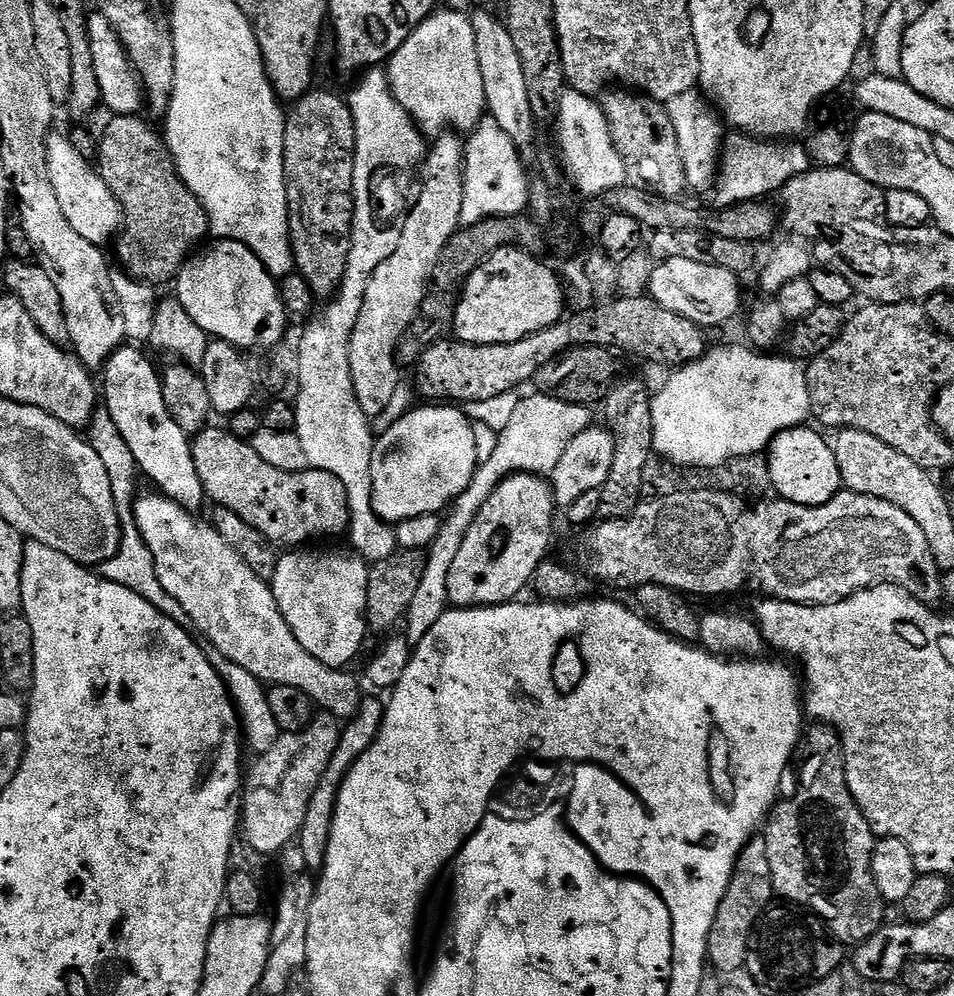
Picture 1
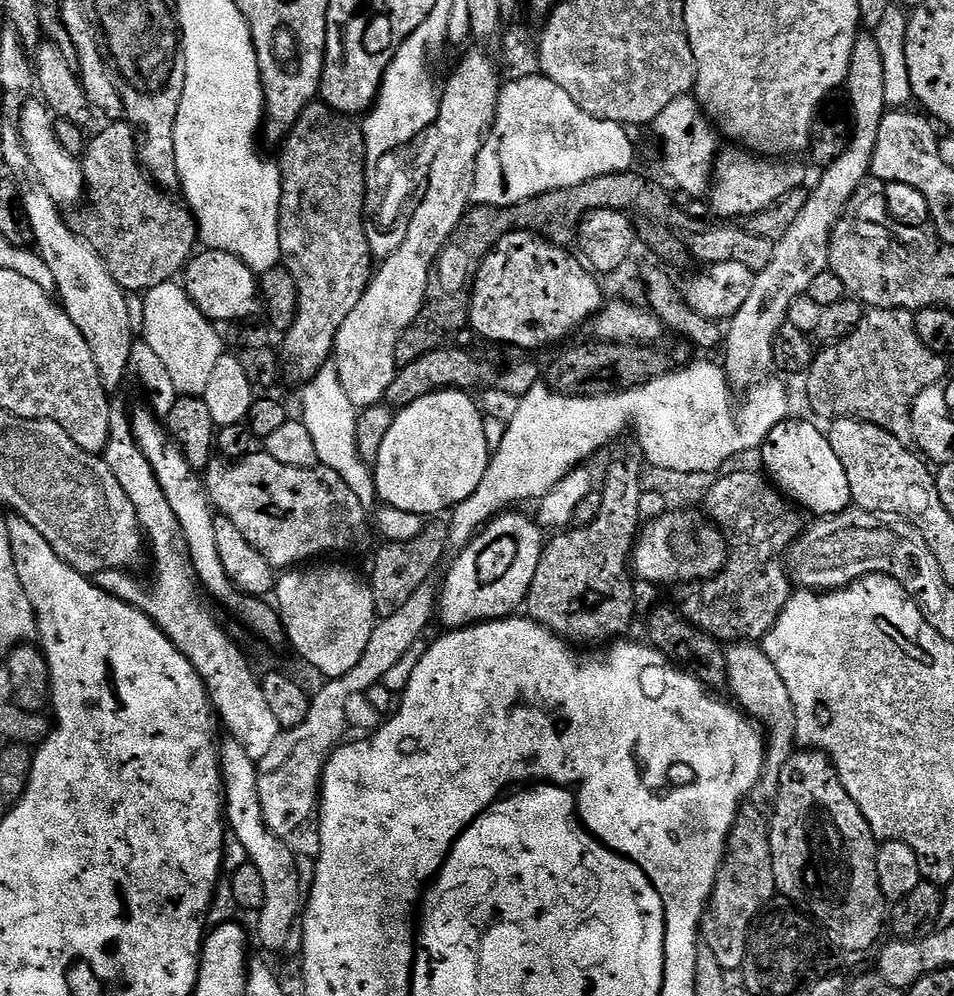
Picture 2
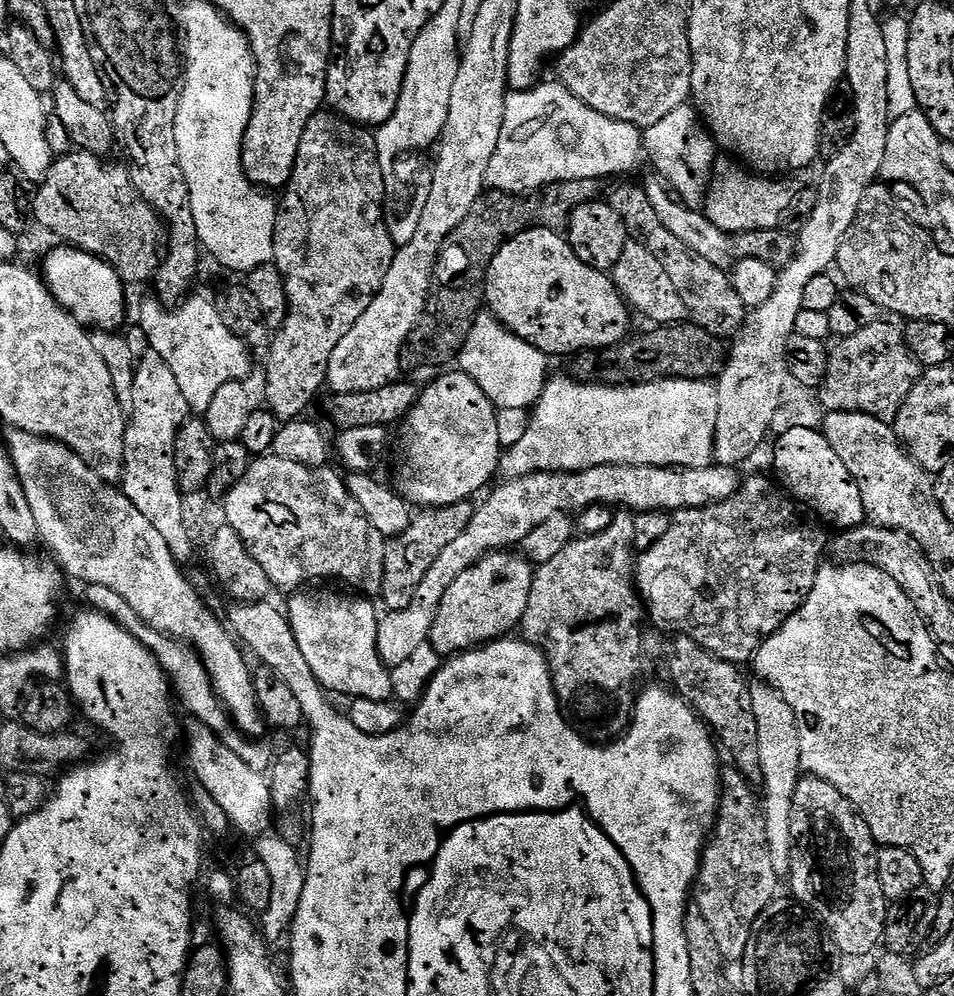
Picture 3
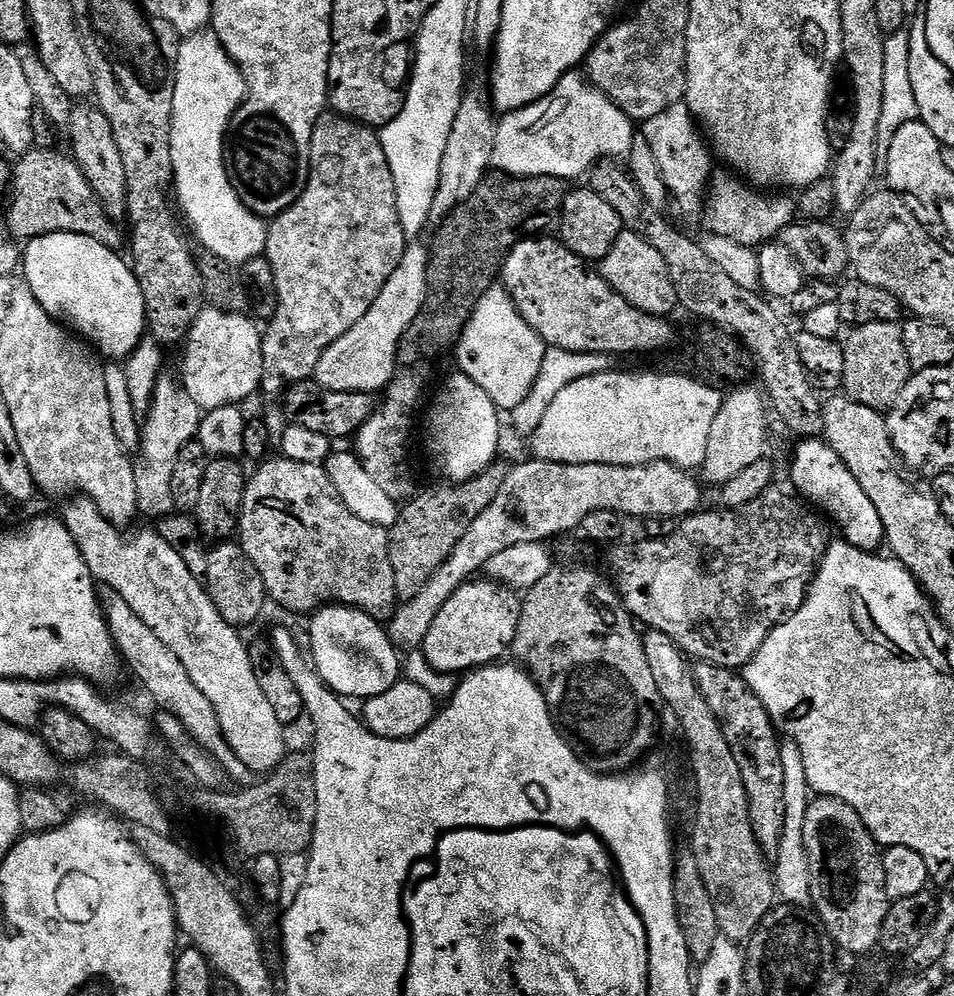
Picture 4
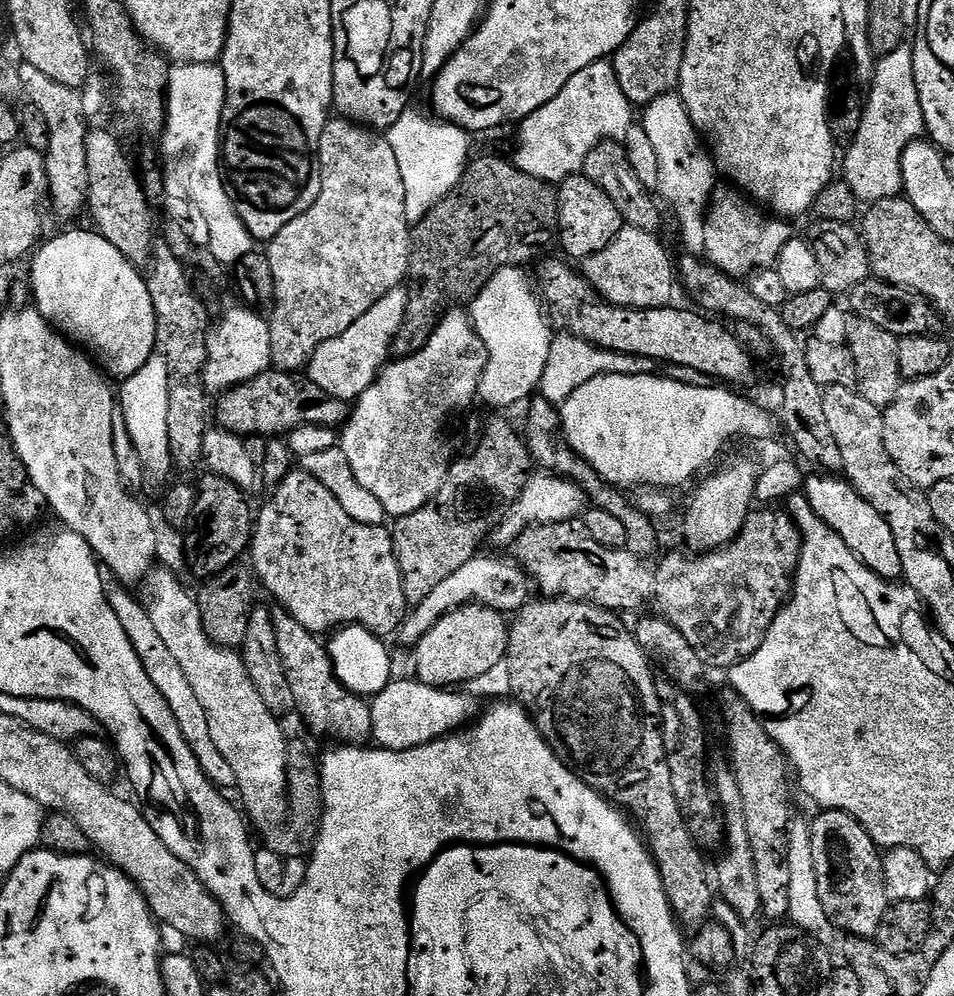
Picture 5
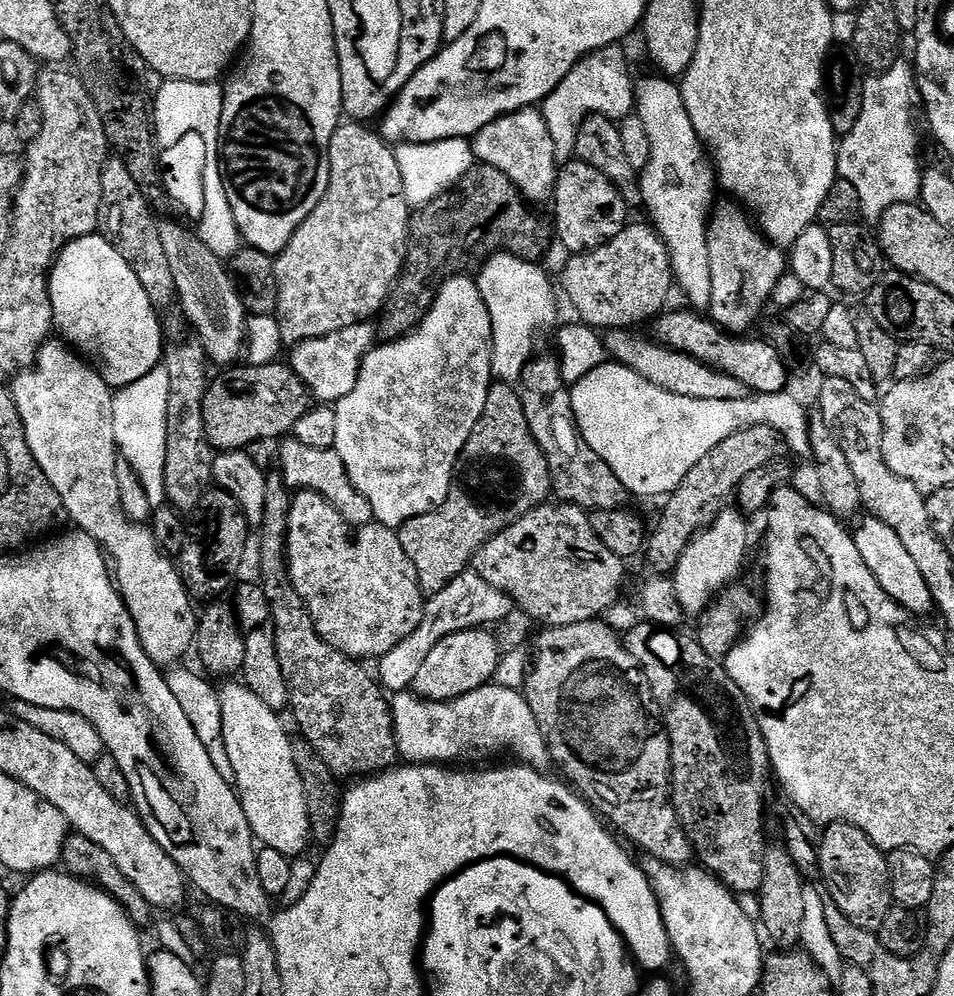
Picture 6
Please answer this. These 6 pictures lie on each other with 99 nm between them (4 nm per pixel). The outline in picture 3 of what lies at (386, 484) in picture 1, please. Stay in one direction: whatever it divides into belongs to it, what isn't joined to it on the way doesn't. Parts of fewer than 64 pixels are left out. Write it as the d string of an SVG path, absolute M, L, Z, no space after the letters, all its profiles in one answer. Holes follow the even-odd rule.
M459 370L447 372L440 374L445 376L438 377L425 392L423 389L419 393L415 406L406 417L408 445L404 448L404 461L400 464L394 487L409 505L421 509L441 508L472 498L479 488L487 489L493 483L492 475L497 475L500 466L502 449L498 442L498 409L488 400L474 378Z

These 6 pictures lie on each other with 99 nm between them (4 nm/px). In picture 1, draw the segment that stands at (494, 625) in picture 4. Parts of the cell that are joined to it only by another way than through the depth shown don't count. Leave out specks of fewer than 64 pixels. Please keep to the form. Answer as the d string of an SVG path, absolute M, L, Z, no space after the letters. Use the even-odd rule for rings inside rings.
M516 472L505 478L478 510L478 518L470 526L454 566L450 566L450 579L446 582L449 605L489 608L515 601L519 597L516 595L535 581L538 566L545 563L556 512L556 497L545 477Z

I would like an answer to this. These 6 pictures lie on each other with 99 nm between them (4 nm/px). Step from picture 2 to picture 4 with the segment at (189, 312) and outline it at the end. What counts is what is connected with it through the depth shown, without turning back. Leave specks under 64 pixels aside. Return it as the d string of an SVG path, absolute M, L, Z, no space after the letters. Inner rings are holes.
M211 306L200 312L184 344L180 381L202 412L243 403L259 391L265 376L263 340L263 331L245 313L224 312Z

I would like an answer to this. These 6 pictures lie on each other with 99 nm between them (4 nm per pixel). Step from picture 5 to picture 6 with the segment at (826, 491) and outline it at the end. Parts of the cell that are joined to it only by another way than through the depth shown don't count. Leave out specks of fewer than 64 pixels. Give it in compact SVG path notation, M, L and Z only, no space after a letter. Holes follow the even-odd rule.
M865 515L863 519L864 521L854 528L854 539L858 554L862 554L862 562L866 562L878 586L882 586L890 599L912 613L913 617L920 618L928 611L931 613L934 608L932 595L928 593L922 574L918 574L918 565L914 563L914 558L906 551L906 546L902 546L902 538L898 538L898 534L894 534L894 530L886 526L886 522L877 520L875 516Z

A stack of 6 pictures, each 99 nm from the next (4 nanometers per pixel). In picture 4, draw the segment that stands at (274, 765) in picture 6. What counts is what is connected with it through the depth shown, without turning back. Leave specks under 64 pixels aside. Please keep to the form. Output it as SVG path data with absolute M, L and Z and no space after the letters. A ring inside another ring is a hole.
M80 494L64 508L62 519L66 530L70 532L70 538L78 546L86 566L90 570L92 579L99 582L105 588L118 590L122 598L130 605L130 610L158 634L165 644L174 653L174 658L186 666L186 674L206 699L210 706L214 706L214 714L218 714L218 722L222 725L222 734L226 734L226 742L230 742L230 750L242 758L242 762L252 772L257 774L271 773L283 762L286 755L284 748L285 725L278 722L270 701L262 695L262 689L258 686L258 678L254 678L254 666L250 662L248 644L243 640L237 629L230 627L218 614L214 602L208 596L207 587L198 578L190 574L189 567L182 560L182 556L163 540L156 530L140 532L136 537L127 536L127 531L121 530L112 524L94 506L94 502L87 496Z

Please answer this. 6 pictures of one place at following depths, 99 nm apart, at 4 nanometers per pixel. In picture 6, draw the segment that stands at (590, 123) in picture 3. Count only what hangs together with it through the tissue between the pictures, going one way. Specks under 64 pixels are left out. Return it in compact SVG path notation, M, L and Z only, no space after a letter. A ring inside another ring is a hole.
M613 46L591 52L585 60L579 60L574 70L570 70L570 74L566 74L566 78L562 78L562 82L544 99L544 121L554 142L557 161L567 162L573 159L578 130L588 117L604 116L613 122L620 122L624 117L633 115L636 89L634 80L628 77L628 60L622 49L623 47Z

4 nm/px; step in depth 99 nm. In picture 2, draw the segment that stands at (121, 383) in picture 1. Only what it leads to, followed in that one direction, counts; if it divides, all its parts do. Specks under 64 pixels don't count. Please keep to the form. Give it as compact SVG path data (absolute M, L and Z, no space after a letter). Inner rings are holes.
M151 407L140 408L131 413L132 433L136 439L136 445L146 454L150 462L152 472L160 483L160 488L166 494L170 508L174 510L185 540L188 543L189 558L192 560L192 568L201 585L208 587L210 595L220 603L228 600L228 608L257 636L268 644L284 644L286 637L280 614L267 599L259 596L245 596L243 592L234 590L232 580L226 574L226 566L222 566L222 558L218 558L218 542L214 538L214 509L212 500L208 497L208 489L201 473L191 468L190 463L180 452L180 448L174 443L173 437L166 431L165 425L155 416L157 413Z

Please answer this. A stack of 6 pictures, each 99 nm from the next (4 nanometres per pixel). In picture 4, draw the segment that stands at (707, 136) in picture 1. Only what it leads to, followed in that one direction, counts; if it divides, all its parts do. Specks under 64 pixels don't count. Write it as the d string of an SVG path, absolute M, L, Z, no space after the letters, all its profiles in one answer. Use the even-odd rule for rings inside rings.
M687 103L670 106L670 110L662 110L662 114L643 121L642 135L650 142L650 146L654 146L658 170L662 170L664 185L667 186L674 204L676 200L681 214L703 217L708 180L714 171L714 156L692 113L688 111Z

